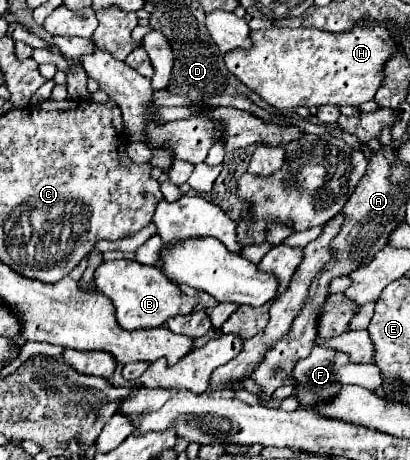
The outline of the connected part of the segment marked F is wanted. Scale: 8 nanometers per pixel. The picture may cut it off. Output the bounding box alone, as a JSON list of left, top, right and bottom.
[292,346,382,406]

